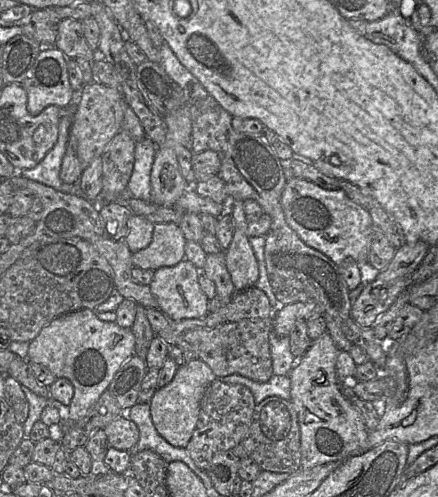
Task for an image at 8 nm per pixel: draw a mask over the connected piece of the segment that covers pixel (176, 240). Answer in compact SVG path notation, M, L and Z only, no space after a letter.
M154 223L152 241L146 248L132 254L133 265L154 271L174 266L185 258L185 244L179 224Z

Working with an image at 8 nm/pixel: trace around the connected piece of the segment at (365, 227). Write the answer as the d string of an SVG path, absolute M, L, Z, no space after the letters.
M290 177L281 193L280 204L288 225L308 246L325 254L335 264L344 258L351 258L358 267L358 262L365 261L367 250L367 232L372 226L369 214L355 201L350 199L340 188L325 189L306 179Z

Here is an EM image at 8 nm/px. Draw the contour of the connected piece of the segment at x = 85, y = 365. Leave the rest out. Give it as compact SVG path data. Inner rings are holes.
M81 309L64 314L46 325L30 342L28 359L44 365L56 378L68 379L74 387L69 418L79 420L108 389L114 375L135 355L135 336L131 328L100 320L94 310Z

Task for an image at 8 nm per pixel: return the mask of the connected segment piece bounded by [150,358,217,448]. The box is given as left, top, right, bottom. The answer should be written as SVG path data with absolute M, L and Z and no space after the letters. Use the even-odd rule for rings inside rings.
M195 358L179 366L172 381L157 389L150 401L151 418L158 433L171 445L187 446L198 421L201 399L216 378L208 364Z

